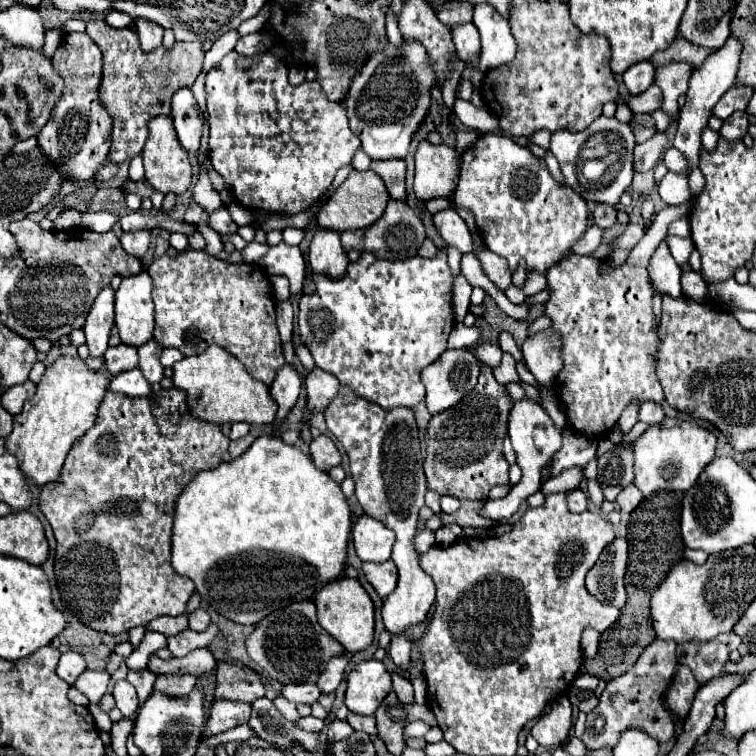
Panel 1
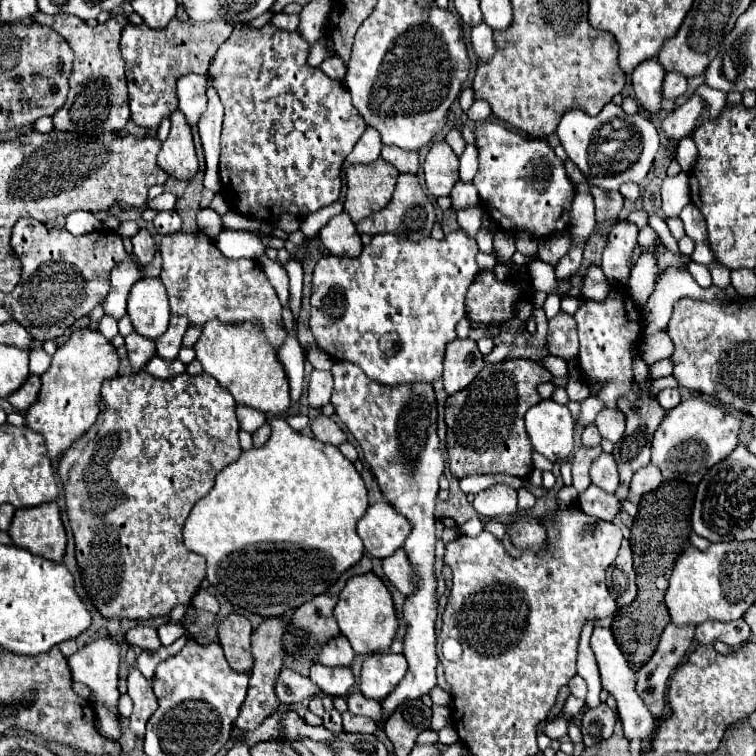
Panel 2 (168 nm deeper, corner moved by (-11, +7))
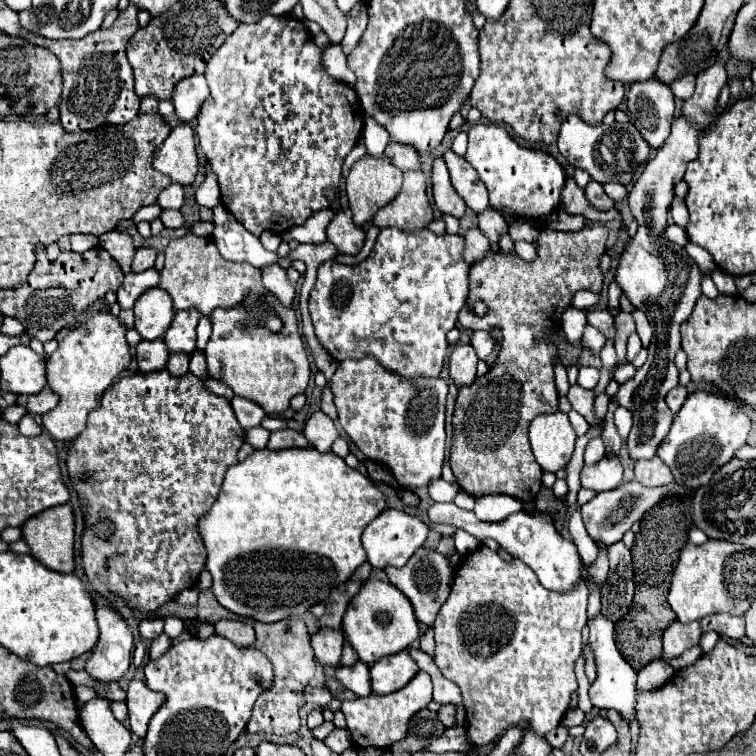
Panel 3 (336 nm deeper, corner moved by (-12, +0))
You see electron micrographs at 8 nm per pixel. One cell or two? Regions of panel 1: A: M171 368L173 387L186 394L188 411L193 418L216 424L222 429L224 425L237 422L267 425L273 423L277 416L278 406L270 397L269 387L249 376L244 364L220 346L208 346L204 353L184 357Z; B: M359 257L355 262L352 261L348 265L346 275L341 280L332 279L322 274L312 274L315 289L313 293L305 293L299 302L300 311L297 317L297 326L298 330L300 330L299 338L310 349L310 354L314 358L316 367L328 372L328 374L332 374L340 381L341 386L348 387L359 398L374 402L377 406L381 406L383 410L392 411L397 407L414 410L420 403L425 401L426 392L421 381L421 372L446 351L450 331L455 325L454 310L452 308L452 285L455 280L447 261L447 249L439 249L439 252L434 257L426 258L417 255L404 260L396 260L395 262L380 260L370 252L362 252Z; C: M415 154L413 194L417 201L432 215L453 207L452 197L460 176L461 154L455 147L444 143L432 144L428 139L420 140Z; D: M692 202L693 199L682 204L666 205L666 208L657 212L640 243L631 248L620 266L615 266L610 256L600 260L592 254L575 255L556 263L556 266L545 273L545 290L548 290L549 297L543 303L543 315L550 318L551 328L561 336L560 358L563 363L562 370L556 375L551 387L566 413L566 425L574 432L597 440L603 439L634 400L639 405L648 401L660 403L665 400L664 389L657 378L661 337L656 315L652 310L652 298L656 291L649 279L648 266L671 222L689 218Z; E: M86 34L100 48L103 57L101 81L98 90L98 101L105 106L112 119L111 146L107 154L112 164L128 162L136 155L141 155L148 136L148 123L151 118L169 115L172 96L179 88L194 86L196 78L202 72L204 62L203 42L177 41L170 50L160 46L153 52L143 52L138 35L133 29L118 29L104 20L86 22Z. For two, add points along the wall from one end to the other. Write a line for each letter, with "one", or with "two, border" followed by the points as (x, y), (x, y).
A: one
B: one
C: two, border (451, 198), (433, 197), (427, 199), (422, 204)
D: one
E: one

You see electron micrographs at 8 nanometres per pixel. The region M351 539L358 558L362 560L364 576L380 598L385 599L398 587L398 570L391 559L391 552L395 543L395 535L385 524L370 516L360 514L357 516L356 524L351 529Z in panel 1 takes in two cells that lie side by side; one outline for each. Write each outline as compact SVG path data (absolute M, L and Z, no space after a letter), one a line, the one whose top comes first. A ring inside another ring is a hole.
M363 514L358 515L350 536L356 554L363 563L391 560L395 535L379 520Z
M392 559L381 563L364 562L361 569L366 580L382 599L392 594L398 587L398 570Z

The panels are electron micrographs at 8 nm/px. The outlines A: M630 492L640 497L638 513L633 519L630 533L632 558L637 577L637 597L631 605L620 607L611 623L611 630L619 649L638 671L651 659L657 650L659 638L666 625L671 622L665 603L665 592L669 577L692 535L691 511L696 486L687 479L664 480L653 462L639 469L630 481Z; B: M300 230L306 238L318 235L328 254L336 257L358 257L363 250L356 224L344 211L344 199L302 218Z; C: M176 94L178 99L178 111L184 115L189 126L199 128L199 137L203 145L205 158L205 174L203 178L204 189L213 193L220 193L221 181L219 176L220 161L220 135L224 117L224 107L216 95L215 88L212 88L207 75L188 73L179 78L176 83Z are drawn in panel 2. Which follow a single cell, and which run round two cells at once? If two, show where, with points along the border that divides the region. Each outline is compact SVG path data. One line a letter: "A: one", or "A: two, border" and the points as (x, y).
A: two, border (664, 480), (654, 489), (639, 496)
B: two, border (343, 211), (333, 216), (318, 231), (318, 234)
C: two, border (208, 81), (206, 106), (196, 125)

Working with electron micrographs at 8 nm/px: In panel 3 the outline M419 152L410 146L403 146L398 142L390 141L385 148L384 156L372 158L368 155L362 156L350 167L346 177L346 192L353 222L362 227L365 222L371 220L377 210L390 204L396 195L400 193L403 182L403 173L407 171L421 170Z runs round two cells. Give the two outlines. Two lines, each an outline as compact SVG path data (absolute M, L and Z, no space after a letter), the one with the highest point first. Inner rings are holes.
M390 141L385 148L384 156L403 173L421 170L419 152L411 149L410 146L403 146L398 142Z
M364 155L350 167L345 182L353 222L356 226L362 227L365 222L370 221L374 217L377 210L390 204L396 198L396 195L400 193L403 172L393 162L390 162L388 158L385 158L385 156L372 158Z

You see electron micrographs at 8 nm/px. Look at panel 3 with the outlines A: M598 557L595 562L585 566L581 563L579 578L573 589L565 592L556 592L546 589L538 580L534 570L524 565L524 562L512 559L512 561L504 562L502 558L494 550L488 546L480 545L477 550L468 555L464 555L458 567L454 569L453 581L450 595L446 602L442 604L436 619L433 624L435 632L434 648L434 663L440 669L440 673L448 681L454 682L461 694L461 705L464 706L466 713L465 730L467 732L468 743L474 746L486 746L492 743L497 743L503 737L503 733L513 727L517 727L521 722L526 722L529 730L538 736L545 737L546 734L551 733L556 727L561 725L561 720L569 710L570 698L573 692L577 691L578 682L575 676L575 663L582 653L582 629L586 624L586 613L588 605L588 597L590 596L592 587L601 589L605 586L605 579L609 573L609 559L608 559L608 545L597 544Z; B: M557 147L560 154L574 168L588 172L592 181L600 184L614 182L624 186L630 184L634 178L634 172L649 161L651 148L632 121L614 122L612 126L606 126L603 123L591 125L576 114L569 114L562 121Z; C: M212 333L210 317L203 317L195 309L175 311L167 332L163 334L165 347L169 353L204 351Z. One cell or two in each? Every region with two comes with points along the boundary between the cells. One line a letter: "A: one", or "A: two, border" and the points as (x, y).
A: one
B: one
C: two, border (201, 316), (195, 327), (197, 348)

